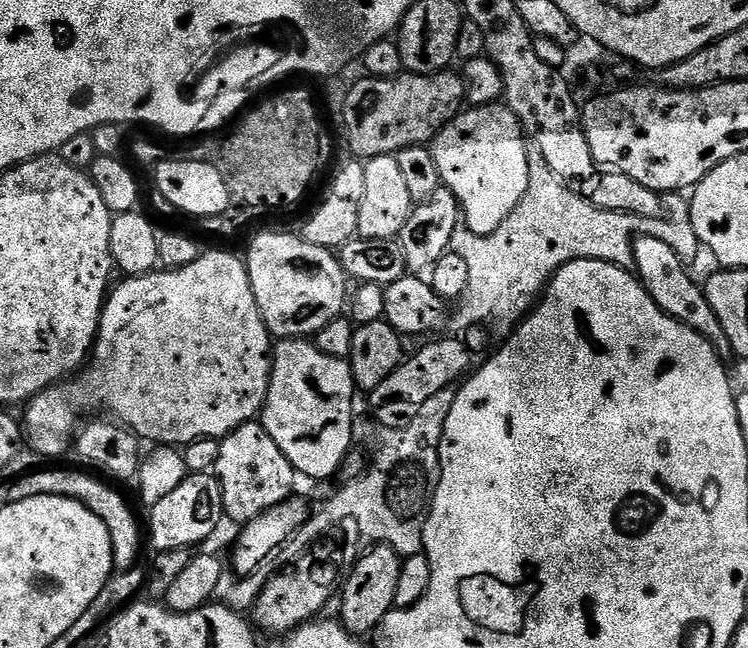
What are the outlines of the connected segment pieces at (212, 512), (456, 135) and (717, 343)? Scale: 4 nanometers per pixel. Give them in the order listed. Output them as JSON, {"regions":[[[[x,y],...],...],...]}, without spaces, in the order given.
{"regions":[[[[190,474],[182,482],[182,486],[178,486],[178,490],[174,490],[167,498],[162,498],[162,502],[158,502],[150,509],[148,520],[148,530],[146,532],[152,535],[153,549],[156,552],[165,552],[166,550],[178,550],[179,548],[195,549],[196,544],[200,544],[203,540],[208,540],[216,532],[220,520],[225,519],[224,503],[222,502],[222,490],[220,482],[212,474]]],[[[499,103],[488,104],[484,108],[469,107],[461,111],[436,135],[431,145],[434,162],[438,162],[438,174],[443,187],[450,189],[460,204],[463,223],[474,234],[489,236],[510,218],[514,206],[522,202],[528,185],[528,163],[526,162],[526,133],[521,128],[518,118],[507,106]]],[[[637,235],[632,241],[632,249],[636,259],[635,275],[650,294],[650,298],[654,298],[657,306],[670,318],[702,334],[702,338],[714,345],[717,354],[722,358],[731,357],[732,344],[726,338],[726,330],[722,330],[722,322],[718,322],[718,314],[714,314],[714,306],[710,306],[703,287],[692,281],[692,276],[688,273],[691,272],[689,265],[684,264],[682,258],[678,258],[678,254],[674,254],[674,250],[670,250],[670,246],[662,242],[662,238]]]]}

